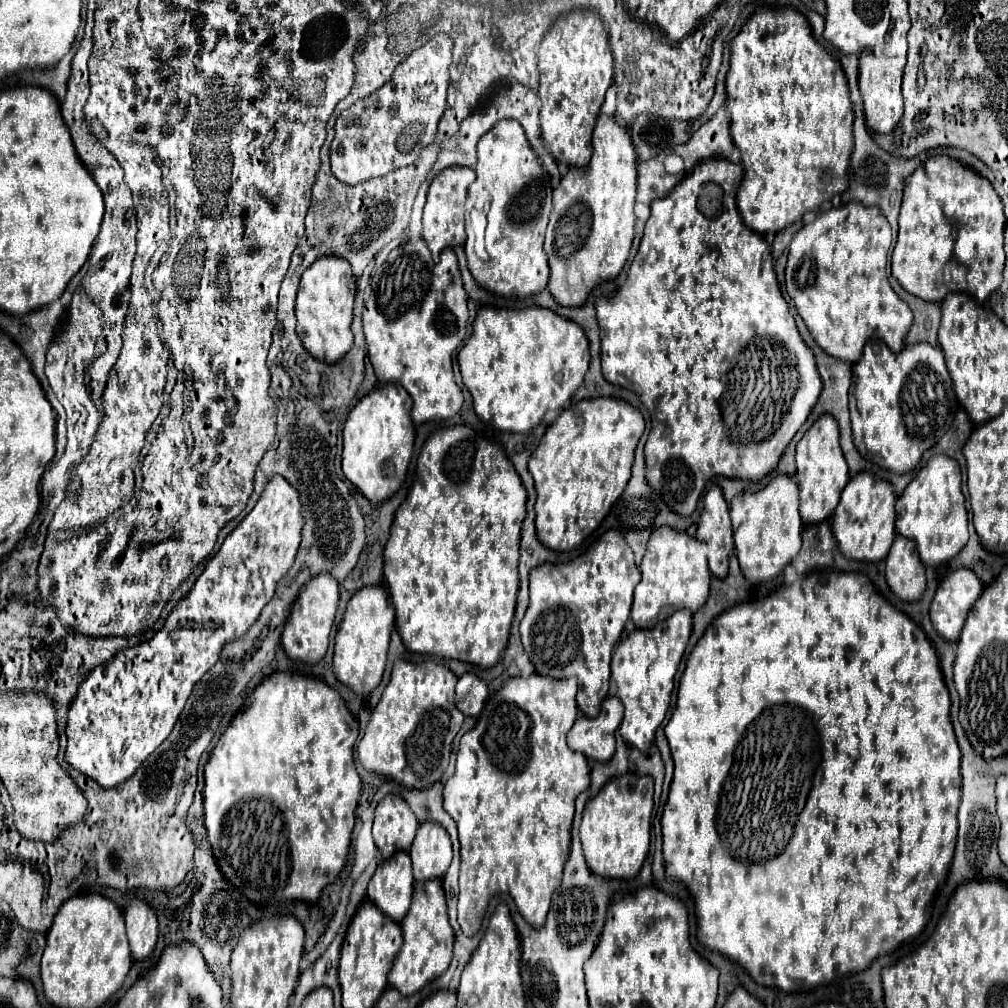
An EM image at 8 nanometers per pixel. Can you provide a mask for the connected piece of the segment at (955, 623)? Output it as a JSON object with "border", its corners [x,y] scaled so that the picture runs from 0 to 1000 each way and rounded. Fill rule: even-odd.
{"border":[[[949,564],[932,578],[924,598],[924,618],[936,634],[951,634],[959,608],[973,586],[975,578],[961,564]]]}

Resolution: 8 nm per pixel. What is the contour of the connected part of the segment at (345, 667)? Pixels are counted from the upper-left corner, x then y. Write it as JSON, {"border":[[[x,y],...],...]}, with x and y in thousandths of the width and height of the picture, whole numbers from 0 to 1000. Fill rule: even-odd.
{"border":[[[378,580],[360,582],[344,598],[342,612],[332,630],[330,666],[338,678],[342,678],[348,686],[352,686],[358,691],[364,691],[380,674],[386,630],[390,622],[392,622],[392,602],[382,582]]]}

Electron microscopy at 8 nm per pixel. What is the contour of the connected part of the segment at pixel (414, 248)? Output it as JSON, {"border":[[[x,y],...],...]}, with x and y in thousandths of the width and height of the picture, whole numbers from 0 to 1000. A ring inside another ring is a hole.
{"border":[[[404,239],[392,245],[368,275],[368,289],[360,303],[360,330],[366,358],[376,380],[394,378],[410,396],[412,422],[447,416],[459,402],[449,374],[449,348],[457,342],[463,324],[463,293],[449,247],[441,247],[432,261],[422,239]]]}

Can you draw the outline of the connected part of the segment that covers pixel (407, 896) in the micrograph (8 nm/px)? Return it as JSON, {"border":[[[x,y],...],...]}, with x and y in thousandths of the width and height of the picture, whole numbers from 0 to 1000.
{"border":[[[392,846],[392,850],[380,854],[364,882],[364,890],[376,904],[388,910],[392,916],[404,908],[410,888],[410,866],[406,846]]]}

